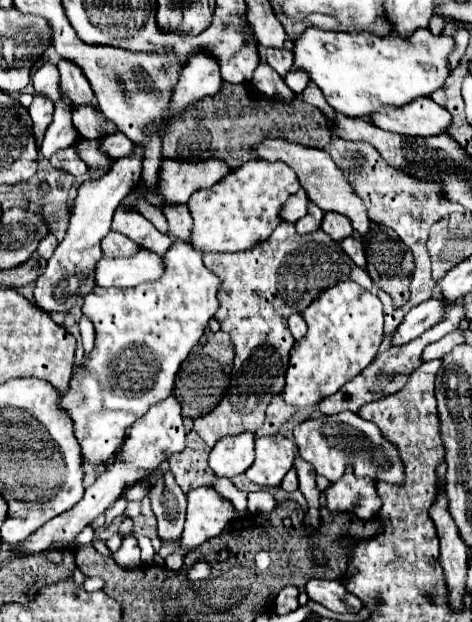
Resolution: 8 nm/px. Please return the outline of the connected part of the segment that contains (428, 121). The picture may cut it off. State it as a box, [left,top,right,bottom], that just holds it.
[369,97,451,137]

